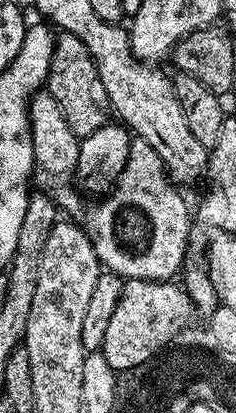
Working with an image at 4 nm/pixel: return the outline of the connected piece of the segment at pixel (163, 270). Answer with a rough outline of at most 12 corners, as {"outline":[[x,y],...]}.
{"outline":[[134,139],[83,227],[131,280],[182,271],[191,208]]}

